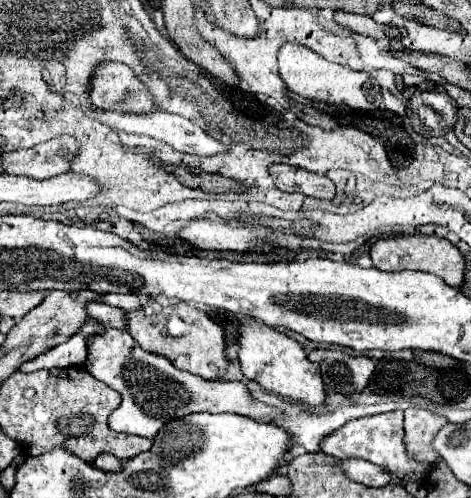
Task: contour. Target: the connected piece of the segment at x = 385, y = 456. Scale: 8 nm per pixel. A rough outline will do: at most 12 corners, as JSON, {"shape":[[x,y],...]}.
{"shape":[[403,410],[355,418],[321,440],[339,460],[363,458],[403,478],[429,464],[405,454]]}

